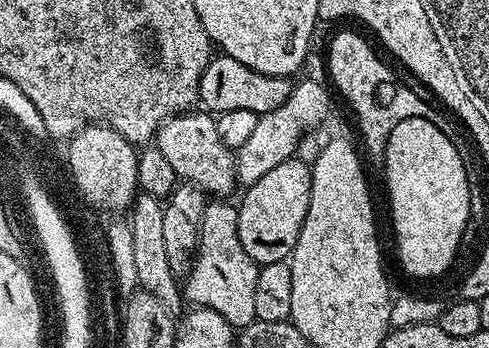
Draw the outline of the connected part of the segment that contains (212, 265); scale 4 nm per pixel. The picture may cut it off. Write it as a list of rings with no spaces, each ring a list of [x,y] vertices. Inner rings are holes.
[[[213,200],[208,203],[201,221],[201,235],[193,267],[183,278],[183,298],[194,307],[214,310],[233,328],[244,328],[257,321],[255,316],[255,280],[257,263],[243,252],[239,244],[237,208],[229,200]]]

